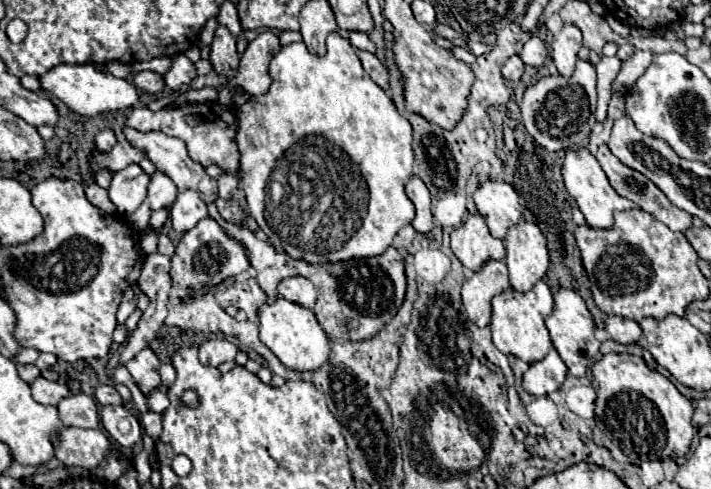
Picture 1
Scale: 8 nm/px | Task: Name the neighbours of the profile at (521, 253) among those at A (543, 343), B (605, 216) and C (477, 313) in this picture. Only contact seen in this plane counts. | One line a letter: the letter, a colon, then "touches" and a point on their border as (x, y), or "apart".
A: touches (529, 290)
B: apart
C: touches (507, 273)

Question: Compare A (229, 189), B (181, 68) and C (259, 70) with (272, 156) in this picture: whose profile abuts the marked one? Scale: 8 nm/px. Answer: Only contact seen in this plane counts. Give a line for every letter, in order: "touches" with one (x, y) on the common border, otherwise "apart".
A: touches (239, 180)
B: apart
C: touches (268, 74)

